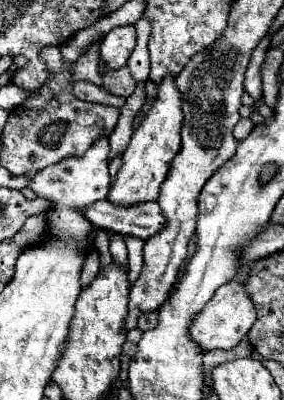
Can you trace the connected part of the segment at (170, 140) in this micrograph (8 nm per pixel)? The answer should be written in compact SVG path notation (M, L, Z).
M165 77L159 89L159 97L155 105L151 107L149 115L143 119L143 123L137 127L137 131L131 137L131 143L127 151L123 153L121 169L117 171L117 179L113 181L107 199L113 205L119 207L131 207L137 203L145 201L157 201L159 199L159 189L163 179L167 177L169 165L173 157L181 149L181 131L183 125L183 111L181 111L181 95L173 83L173 77Z

